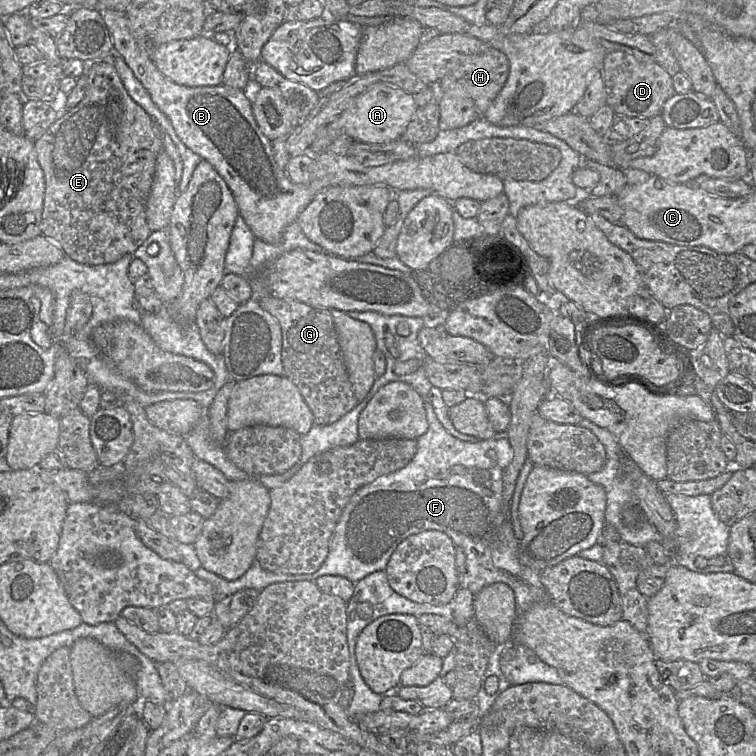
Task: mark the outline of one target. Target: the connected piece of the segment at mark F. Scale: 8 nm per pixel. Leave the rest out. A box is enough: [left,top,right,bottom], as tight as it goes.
[194,401,548,616]

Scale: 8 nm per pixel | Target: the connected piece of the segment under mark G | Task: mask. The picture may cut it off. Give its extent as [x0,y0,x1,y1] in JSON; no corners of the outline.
[257,296,359,424]

